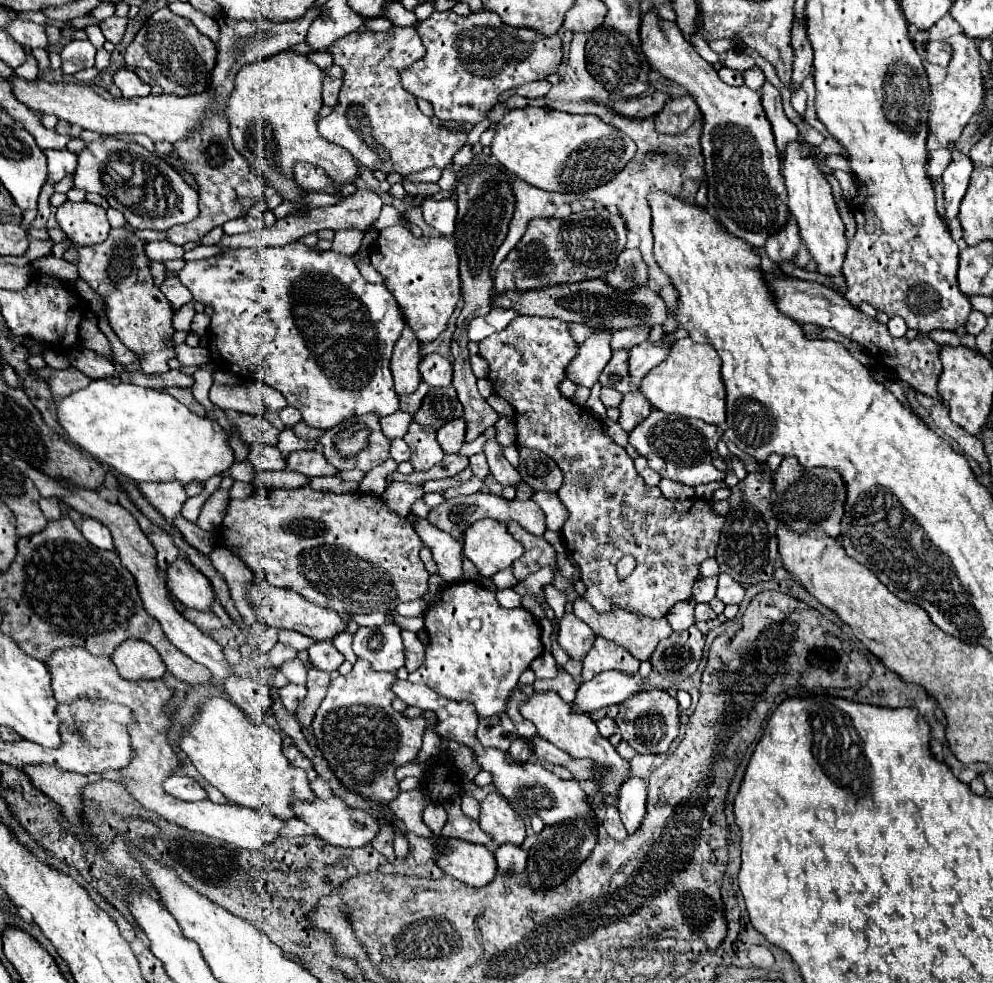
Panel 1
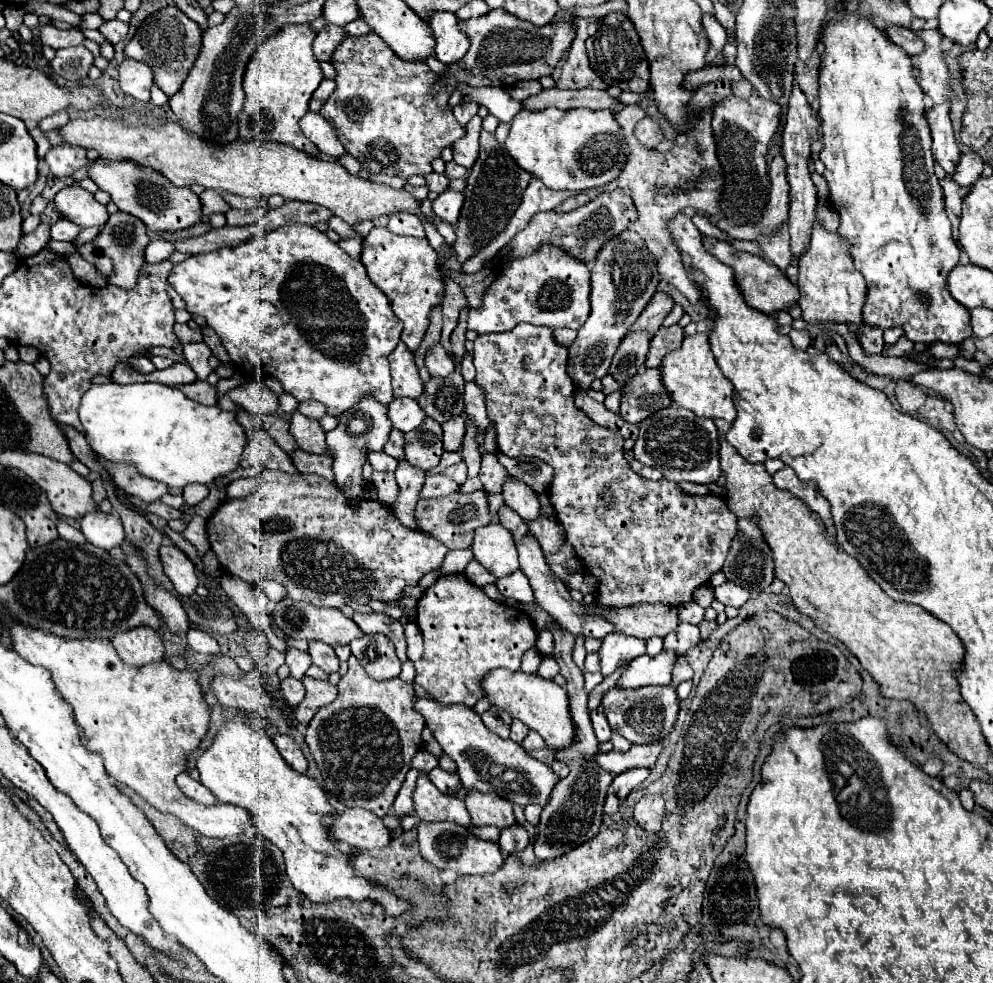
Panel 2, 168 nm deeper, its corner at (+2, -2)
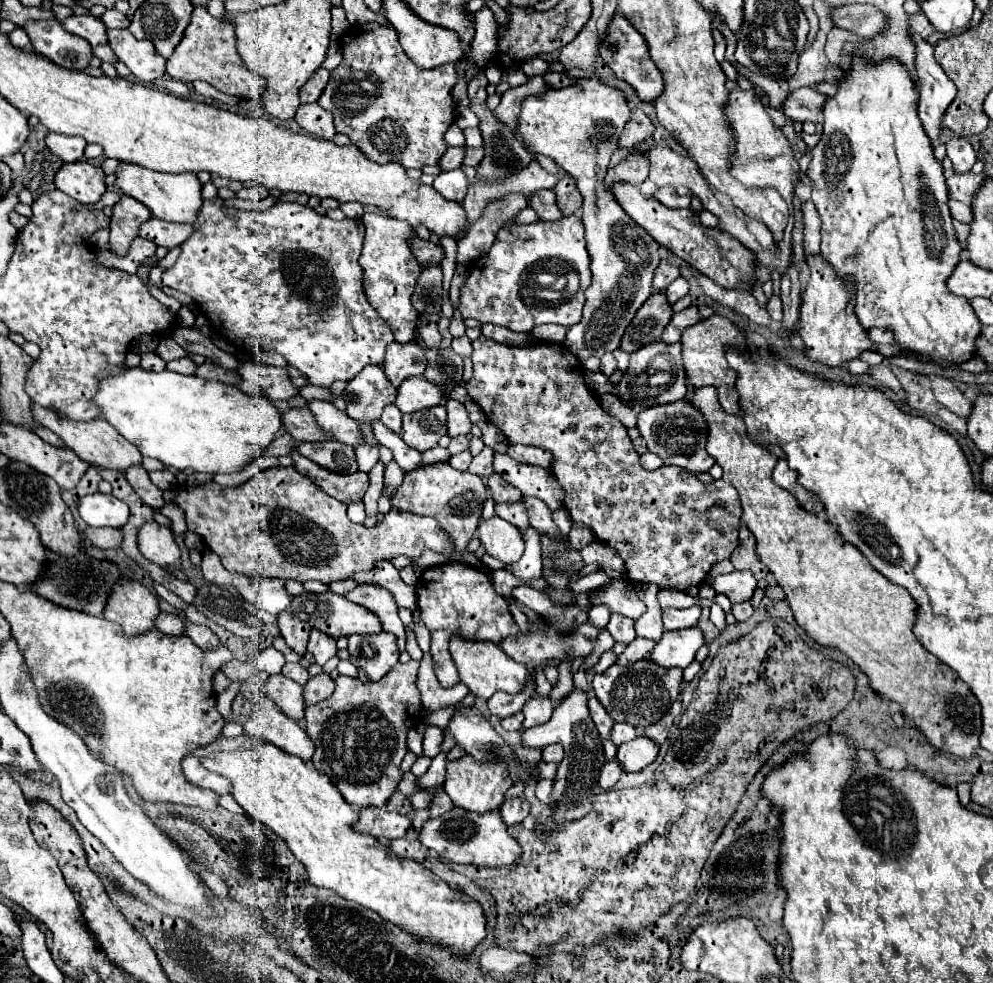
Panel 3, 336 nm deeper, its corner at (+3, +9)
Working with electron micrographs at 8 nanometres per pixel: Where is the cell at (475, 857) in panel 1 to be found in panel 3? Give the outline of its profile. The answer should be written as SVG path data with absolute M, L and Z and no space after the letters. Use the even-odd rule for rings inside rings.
M451 809L441 817L427 819L419 831L419 841L427 847L437 851L441 859L449 859L453 863L463 865L483 865L483 867L505 867L511 865L519 855L519 843L507 833L507 825L499 817L499 813L471 813L467 809Z

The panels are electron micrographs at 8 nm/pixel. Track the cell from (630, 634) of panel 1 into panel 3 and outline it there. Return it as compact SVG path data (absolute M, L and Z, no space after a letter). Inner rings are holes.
M661 589L657 593L657 601L659 601L661 609L667 609L667 607L685 609L685 607L693 607L695 605L695 597L691 597L685 591L679 591L679 589Z

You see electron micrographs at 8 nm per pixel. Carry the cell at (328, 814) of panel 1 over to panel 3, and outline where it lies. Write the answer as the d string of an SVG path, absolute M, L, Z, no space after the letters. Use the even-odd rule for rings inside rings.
M365 807L359 811L359 821L353 825L353 829L359 833L367 833L379 841L391 841L403 837L409 825L411 821L405 815L389 813L383 807Z

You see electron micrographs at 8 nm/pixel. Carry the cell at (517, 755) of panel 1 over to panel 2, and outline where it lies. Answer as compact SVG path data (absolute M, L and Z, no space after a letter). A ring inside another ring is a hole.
M532 730L528 732L528 736L526 736L524 742L522 742L522 748L528 750L528 752L530 752L530 750L536 750L536 748L544 748L544 746L546 746L546 744L544 744L542 736L540 736L538 732L532 732Z

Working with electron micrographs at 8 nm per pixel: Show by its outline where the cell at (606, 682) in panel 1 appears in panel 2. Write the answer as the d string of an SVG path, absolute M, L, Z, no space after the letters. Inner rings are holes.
M662 650L658 656L650 658L648 654L632 660L618 680L620 688L640 688L640 686L656 686L672 682L672 668L678 662L680 654Z

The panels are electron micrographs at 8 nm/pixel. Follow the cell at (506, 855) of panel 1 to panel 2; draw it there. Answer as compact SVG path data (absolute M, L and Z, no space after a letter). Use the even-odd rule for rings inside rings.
M512 824L512 826L508 826L508 828L502 828L502 834L500 834L500 840L498 840L498 844L500 844L500 850L504 852L504 854L510 854L510 852L520 852L520 850L524 850L526 846L528 846L528 832L526 832L526 828L522 826L522 824Z

